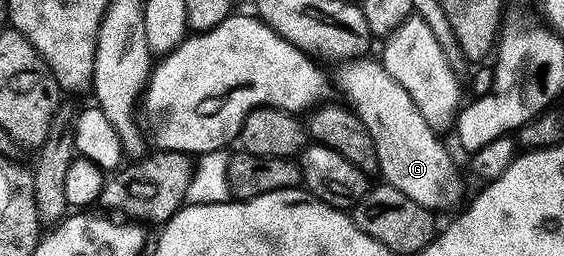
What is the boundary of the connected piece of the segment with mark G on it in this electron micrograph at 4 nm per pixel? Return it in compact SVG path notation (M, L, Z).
M361 57L349 62L340 72L334 75L334 83L348 94L347 102L356 116L370 129L370 137L374 137L374 149L378 149L379 174L384 175L383 182L387 186L398 189L410 197L410 201L418 201L418 205L427 207L433 213L440 213L443 207L452 207L464 195L464 183L456 172L456 163L450 152L444 148L441 136L428 124L426 117L418 113L418 105L410 101L410 93L386 73L383 62L372 60L372 57Z

